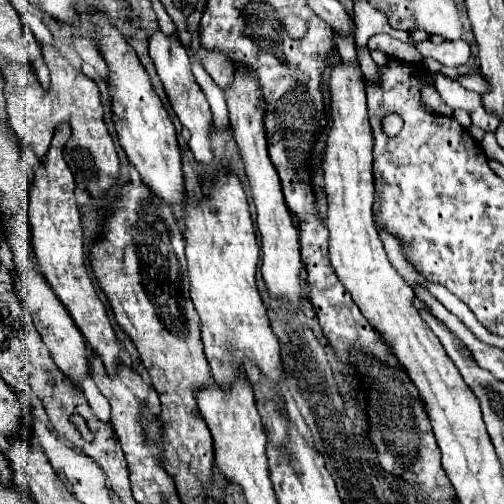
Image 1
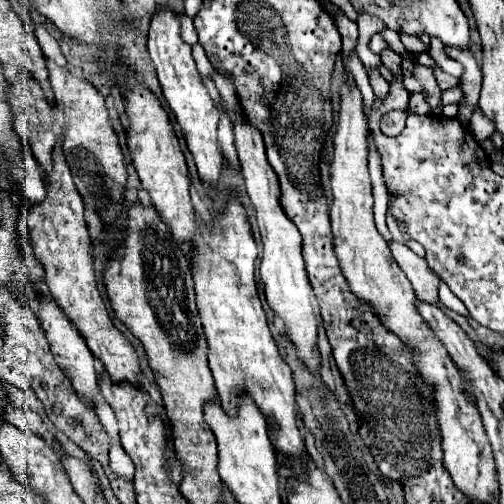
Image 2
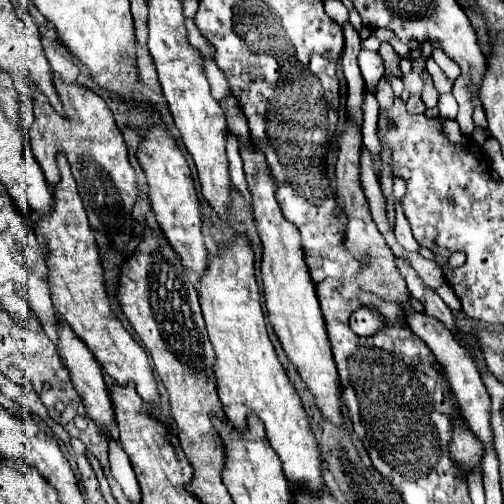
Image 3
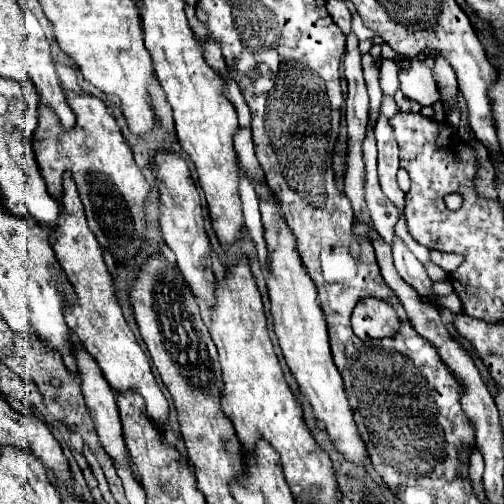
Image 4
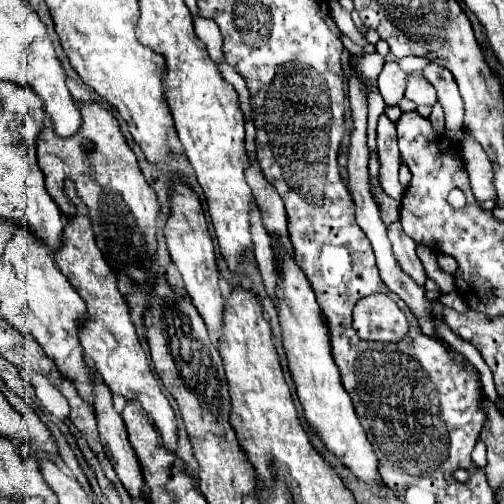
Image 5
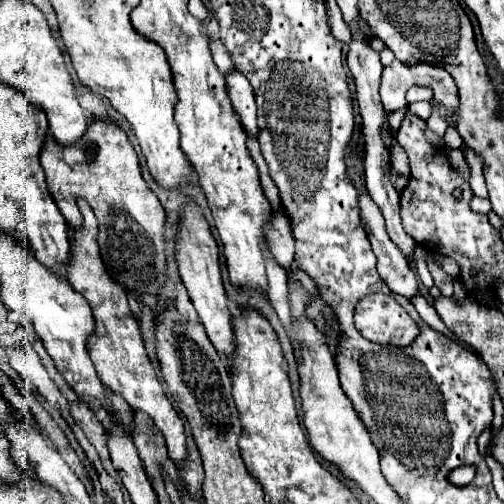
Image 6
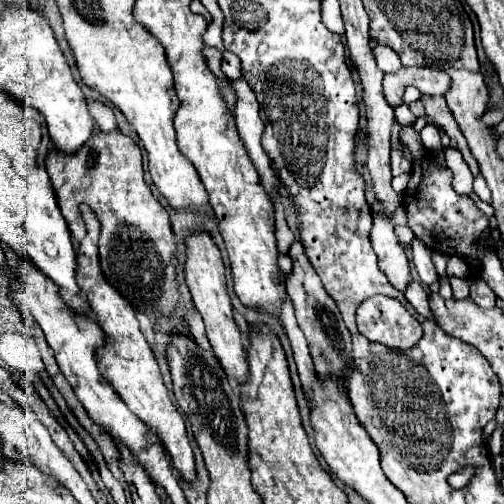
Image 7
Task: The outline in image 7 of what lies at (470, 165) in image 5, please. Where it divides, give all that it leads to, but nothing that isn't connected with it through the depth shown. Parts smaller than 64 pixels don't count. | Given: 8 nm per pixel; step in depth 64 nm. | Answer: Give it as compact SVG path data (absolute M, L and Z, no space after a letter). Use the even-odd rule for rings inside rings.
M482 176L474 178L474 192L476 192L476 195L482 202L488 202L488 204L490 204L490 200L492 200L492 192L488 190L488 186L486 186L486 182L484 182Z

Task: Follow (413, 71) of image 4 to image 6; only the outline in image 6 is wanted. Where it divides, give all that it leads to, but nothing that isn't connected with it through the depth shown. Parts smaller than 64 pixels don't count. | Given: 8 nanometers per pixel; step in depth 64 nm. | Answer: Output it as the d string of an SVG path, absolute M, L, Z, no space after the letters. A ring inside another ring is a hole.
M413 86L406 94L406 102L408 102L408 104L424 100L428 100L428 102L432 100L432 92L426 90L424 87Z

